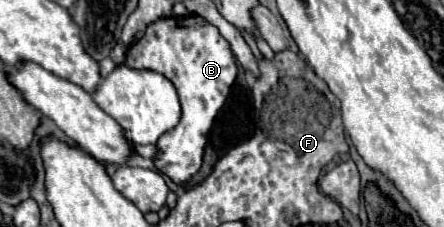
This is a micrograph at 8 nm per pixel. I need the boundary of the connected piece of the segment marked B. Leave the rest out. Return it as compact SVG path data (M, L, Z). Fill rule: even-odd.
M167 16L149 24L141 40L129 46L125 64L129 68L147 68L159 72L175 84L183 114L179 124L157 140L161 156L155 160L155 166L175 184L187 182L201 168L207 134L217 112L223 108L239 72L229 42L213 24L201 16Z

